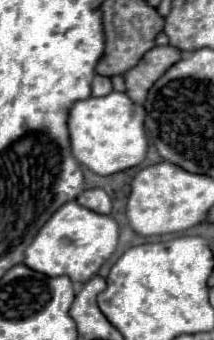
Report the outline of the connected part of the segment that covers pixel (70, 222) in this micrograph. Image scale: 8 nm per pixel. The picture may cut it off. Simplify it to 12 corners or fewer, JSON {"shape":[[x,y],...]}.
{"shape":[[65,203],[25,251],[47,277],[87,283],[119,243],[111,215]]}

